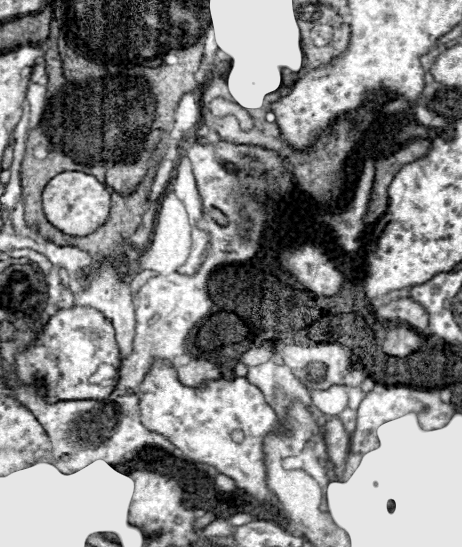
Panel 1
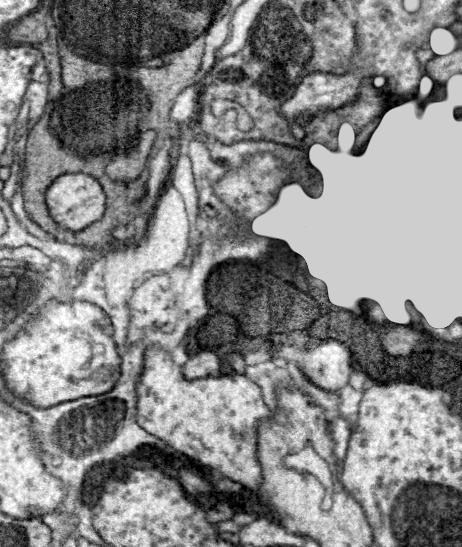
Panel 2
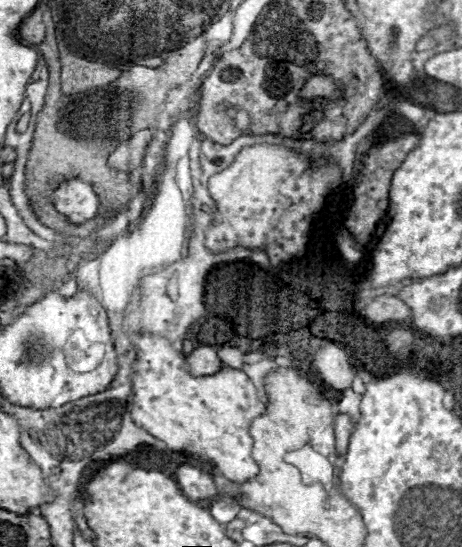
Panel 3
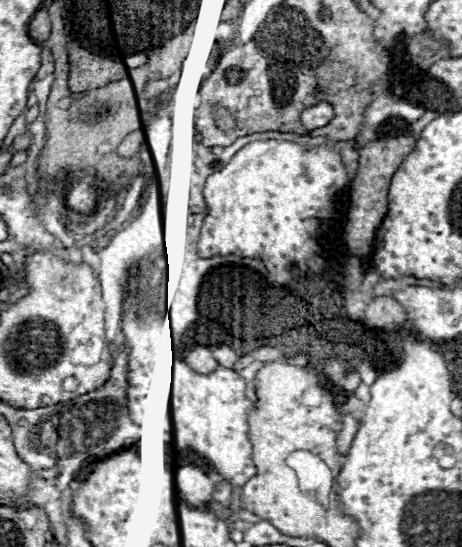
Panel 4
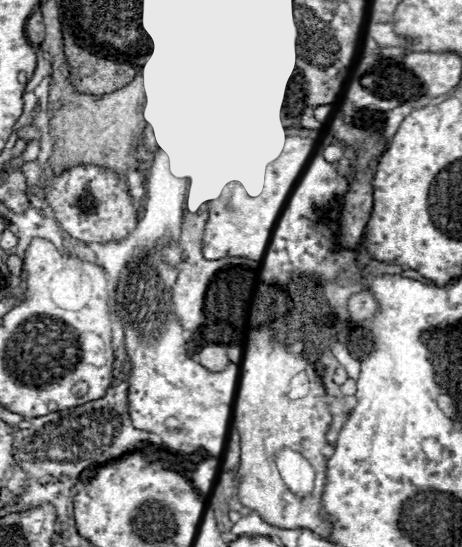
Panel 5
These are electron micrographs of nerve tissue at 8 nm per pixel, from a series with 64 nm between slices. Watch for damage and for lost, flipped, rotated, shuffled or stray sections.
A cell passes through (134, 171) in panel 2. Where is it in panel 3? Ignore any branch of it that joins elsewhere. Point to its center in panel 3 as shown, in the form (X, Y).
(130, 155)

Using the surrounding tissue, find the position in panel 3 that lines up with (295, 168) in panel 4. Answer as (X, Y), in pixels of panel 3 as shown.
(297, 166)

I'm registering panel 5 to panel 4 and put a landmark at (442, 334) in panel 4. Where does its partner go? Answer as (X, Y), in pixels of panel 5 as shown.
(424, 326)

